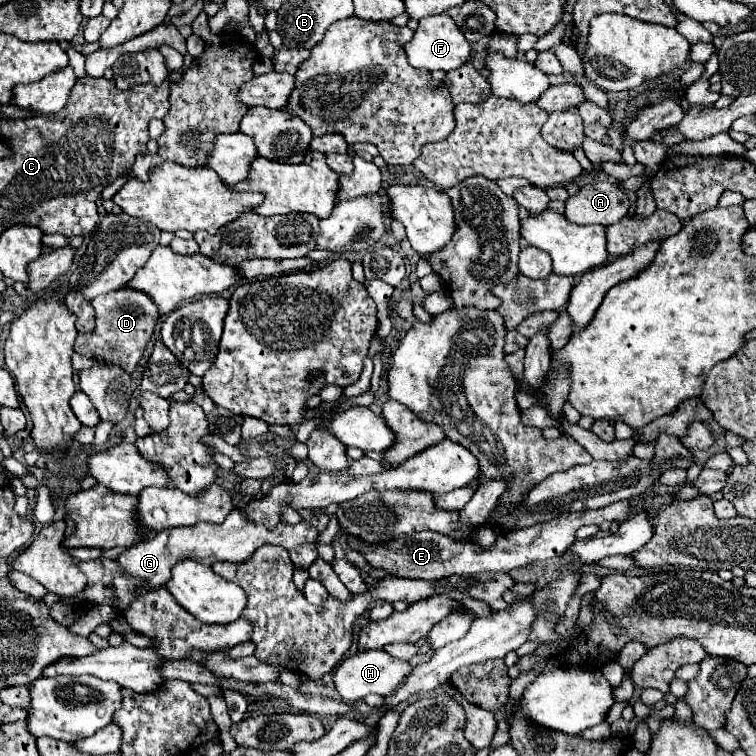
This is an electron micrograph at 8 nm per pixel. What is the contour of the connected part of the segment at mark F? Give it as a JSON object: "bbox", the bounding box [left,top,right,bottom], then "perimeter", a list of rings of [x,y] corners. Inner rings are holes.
{"bbox":[405,12,471,72],"perimeter":[[[443,12],[439,16],[427,16],[419,20],[419,26],[413,32],[413,38],[405,44],[405,54],[413,68],[421,68],[429,72],[433,70],[449,72],[449,70],[455,70],[457,66],[463,66],[471,58],[471,46],[461,34],[461,30],[457,30],[453,18]]]}

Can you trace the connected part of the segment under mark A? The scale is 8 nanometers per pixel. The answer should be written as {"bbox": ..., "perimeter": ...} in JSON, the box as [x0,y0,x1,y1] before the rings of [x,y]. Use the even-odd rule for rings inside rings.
{"bbox":[565,180,631,224],"perimeter":[[[591,180],[565,202],[565,218],[573,224],[603,224],[621,220],[631,208],[627,194],[609,180]]]}

